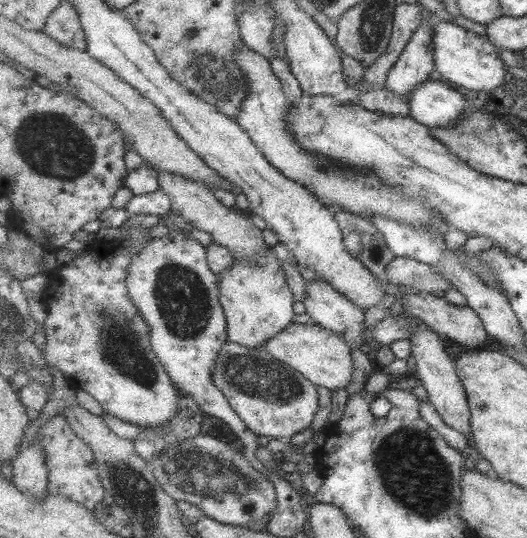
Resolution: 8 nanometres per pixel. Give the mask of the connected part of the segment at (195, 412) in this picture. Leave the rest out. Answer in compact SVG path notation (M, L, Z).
M179 388L177 414L159 426L148 426L134 439L136 451L151 463L153 455L201 434L205 411L195 397Z

